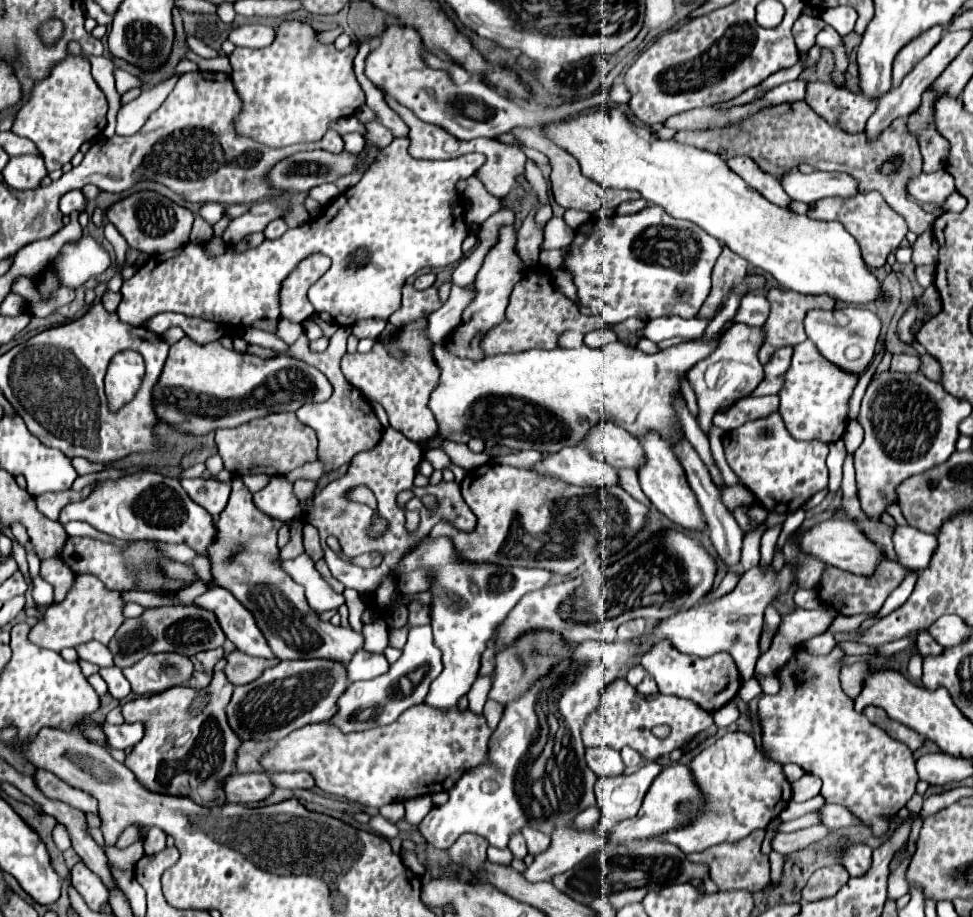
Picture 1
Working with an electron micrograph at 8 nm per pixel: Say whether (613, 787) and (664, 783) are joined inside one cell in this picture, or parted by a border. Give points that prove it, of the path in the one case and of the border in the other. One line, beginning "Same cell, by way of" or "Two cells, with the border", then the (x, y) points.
Two cells, with the border (611, 826), (637, 815), (649, 786), (652, 786), (653, 780), (664, 770), (665, 764)

